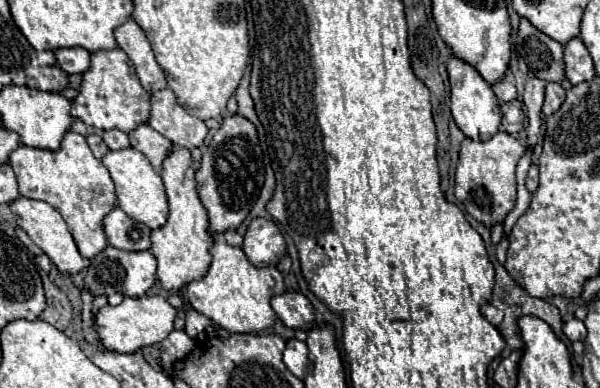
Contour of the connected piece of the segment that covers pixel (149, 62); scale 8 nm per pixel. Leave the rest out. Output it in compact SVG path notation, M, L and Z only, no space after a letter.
M127 20L125 24L121 24L117 30L115 30L115 38L117 38L117 44L119 48L131 58L131 62L135 64L135 70L137 70L137 76L141 80L141 86L147 90L147 92L157 92L157 90L163 90L167 86L167 80L165 80L165 74L161 70L161 66L157 64L155 56L153 56L153 50L151 50L151 44L145 36L145 32L137 26L135 20Z

